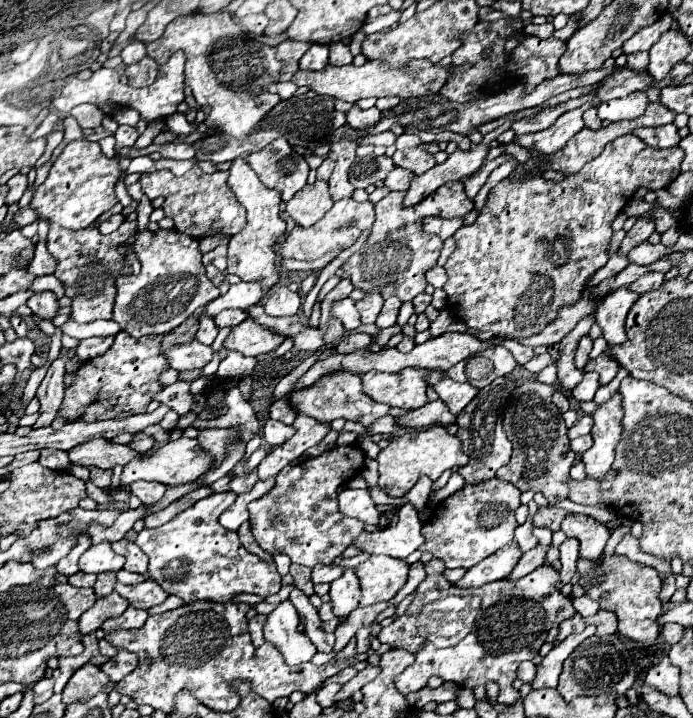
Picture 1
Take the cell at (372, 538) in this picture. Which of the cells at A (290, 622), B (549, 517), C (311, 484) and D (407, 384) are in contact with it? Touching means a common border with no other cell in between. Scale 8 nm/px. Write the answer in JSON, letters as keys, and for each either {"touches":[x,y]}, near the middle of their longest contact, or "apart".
{"A":"apart","B":"apart","C":{"touches":[356,537]},"D":"apart"}

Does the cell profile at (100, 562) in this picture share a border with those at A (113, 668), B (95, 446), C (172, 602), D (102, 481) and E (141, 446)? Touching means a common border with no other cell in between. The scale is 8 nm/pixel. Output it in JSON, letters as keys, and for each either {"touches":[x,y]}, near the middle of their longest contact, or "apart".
{"A":"apart","B":"apart","C":"apart","D":"apart","E":"apart"}

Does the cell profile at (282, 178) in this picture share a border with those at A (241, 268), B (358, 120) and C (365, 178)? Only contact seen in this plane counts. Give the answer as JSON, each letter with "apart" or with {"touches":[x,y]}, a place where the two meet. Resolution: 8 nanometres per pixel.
{"A":{"touches":[261,180]},"B":"apart","C":"apart"}

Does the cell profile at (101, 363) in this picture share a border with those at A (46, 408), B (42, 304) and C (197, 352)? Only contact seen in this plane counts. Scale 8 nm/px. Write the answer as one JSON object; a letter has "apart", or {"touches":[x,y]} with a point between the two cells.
{"A":{"touches":[63,393]},"B":"apart","C":{"touches":[166,357]}}

